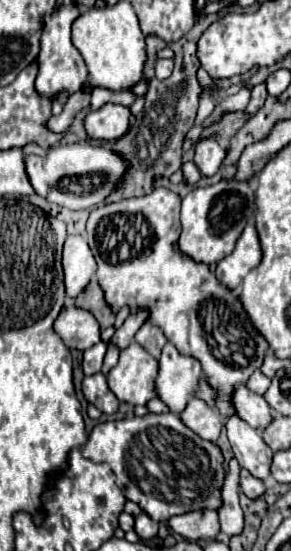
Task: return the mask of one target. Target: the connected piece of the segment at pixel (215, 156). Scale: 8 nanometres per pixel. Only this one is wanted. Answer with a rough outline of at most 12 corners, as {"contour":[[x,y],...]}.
{"contour":[[219,138],[195,142],[195,164],[213,176],[227,156]]}

